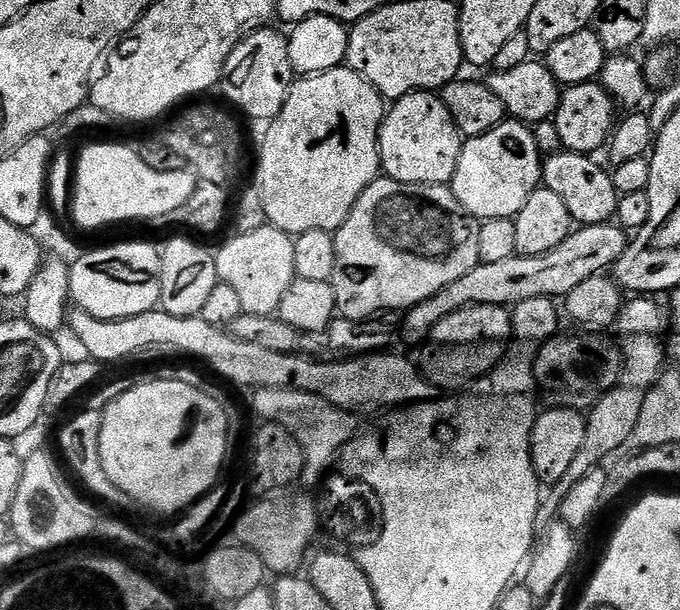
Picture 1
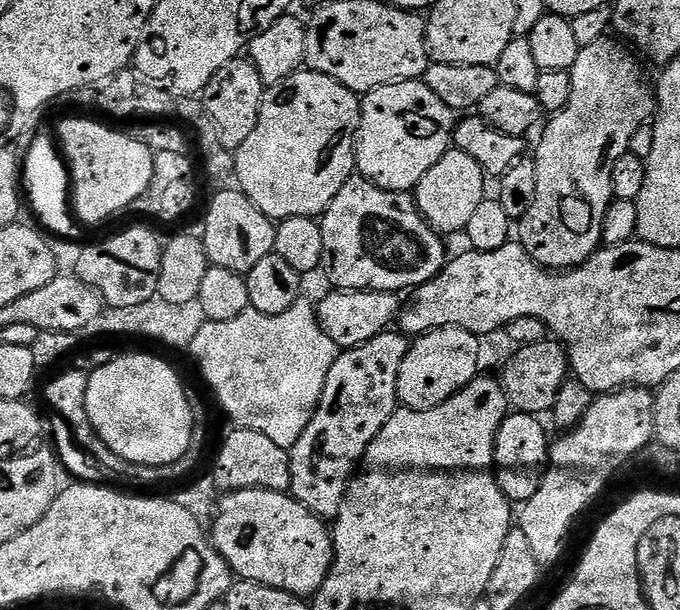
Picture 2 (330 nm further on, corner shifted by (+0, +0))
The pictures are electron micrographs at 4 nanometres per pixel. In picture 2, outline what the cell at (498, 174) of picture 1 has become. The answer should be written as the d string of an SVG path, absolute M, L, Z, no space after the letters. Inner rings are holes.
M449 150L414 189L414 199L416 205L420 207L420 213L437 232L463 233L468 227L474 210L478 210L478 206L486 199L484 180L486 181L486 174L480 169L478 162L470 158L470 154L459 150Z

